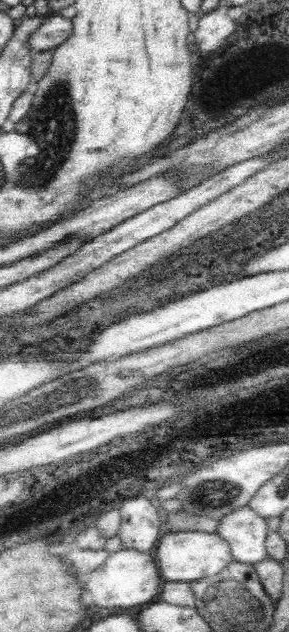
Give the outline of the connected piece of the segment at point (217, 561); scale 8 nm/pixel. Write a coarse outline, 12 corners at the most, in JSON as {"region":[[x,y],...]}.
{"region":[[171,531],[157,544],[160,578],[219,574],[234,558],[215,533]]}

